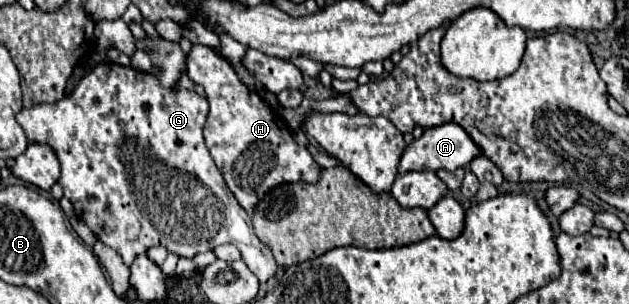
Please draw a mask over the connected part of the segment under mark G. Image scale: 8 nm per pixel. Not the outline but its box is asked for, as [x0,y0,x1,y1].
[19,62,277,282]

